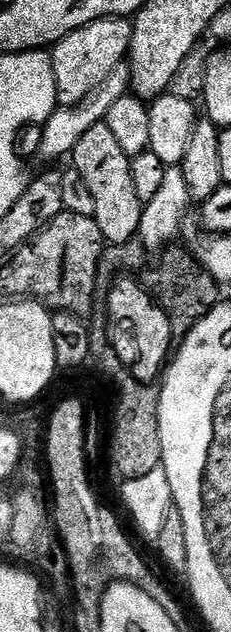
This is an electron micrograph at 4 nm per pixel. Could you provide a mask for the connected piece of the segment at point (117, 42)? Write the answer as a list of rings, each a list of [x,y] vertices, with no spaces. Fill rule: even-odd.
[[[106,17],[65,35],[65,39],[53,46],[50,54],[60,106],[79,105],[89,91],[109,79],[113,67],[124,64],[131,47],[131,26],[126,17]]]

